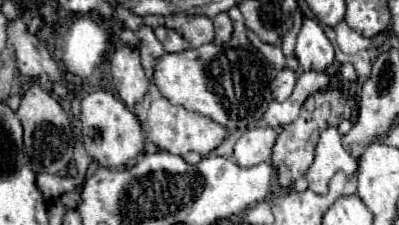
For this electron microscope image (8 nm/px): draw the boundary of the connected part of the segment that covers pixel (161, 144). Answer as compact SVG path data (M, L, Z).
M158 96L152 100L150 110L148 110L148 132L146 134L148 134L150 142L154 142L160 150L166 150L170 154L184 156L186 152L194 150L194 152L206 156L222 144L222 140L226 138L226 128L220 126L218 122L214 122L212 118L206 118L198 112L190 112L184 106L174 106L174 104L166 102L166 98Z

